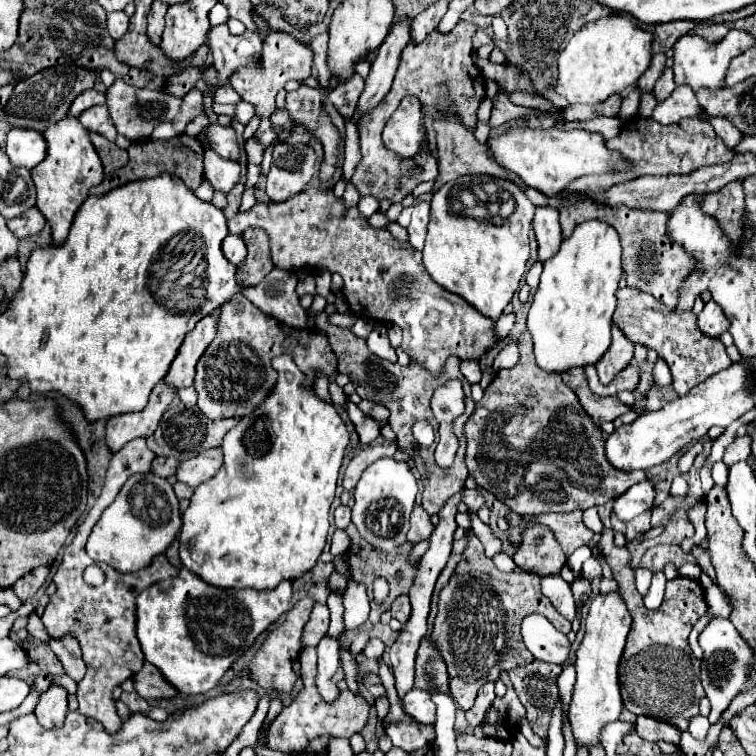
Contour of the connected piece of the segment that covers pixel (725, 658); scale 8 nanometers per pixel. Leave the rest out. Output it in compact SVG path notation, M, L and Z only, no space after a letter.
M712 617L706 629L700 633L700 647L704 649L704 661L702 661L702 687L706 691L708 701L712 703L712 711L708 715L710 723L718 723L722 711L730 705L730 701L742 691L742 685L748 679L750 667L748 663L754 659L754 651L748 645L748 641L742 639L738 629L730 623L730 619Z

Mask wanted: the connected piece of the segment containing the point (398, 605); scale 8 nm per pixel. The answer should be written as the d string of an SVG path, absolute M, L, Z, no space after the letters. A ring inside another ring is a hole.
M400 595L394 603L392 603L392 617L398 619L400 623L406 623L410 615L410 601L408 595Z

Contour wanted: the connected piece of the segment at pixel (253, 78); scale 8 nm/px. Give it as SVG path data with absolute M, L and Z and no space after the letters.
M272 31L272 33L268 33L268 39L264 43L264 53L262 53L262 59L260 59L260 67L238 69L232 75L230 85L242 97L242 101L254 105L254 109L256 109L255 116L260 118L270 117L276 109L274 97L280 89L284 89L286 81L290 81L290 79L304 81L304 79L310 77L310 69L312 69L312 51L310 51L310 47L306 47L300 41L288 37L286 33Z

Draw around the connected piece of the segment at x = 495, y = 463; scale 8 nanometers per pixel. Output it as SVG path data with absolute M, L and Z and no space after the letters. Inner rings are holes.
M522 333L518 349L520 361L512 369L500 369L496 373L494 381L486 387L482 401L476 403L474 413L466 421L466 467L474 481L482 489L494 493L518 515L540 515L548 511L566 513L574 509L600 507L626 493L628 487L644 481L646 471L620 471L612 467L604 453L602 431L582 409L574 391L558 373L542 373L536 365L530 333Z

